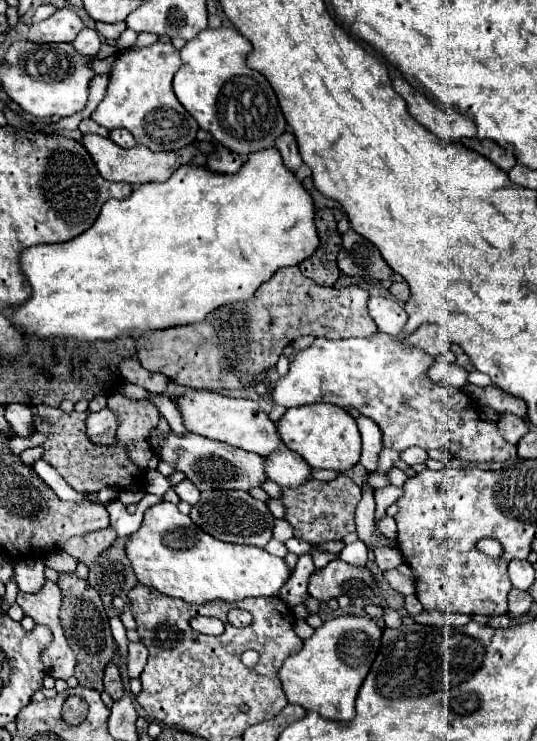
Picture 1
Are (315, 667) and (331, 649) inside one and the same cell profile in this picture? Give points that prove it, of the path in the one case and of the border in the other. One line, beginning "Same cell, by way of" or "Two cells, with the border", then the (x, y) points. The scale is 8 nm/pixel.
Same cell, by way of (325, 659)

